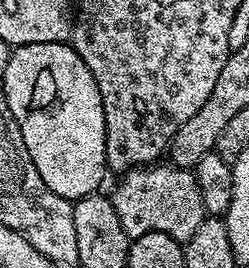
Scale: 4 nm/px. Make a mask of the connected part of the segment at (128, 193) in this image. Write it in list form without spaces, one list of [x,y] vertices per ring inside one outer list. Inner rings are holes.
[[[160,166],[133,167],[119,176],[120,184],[110,191],[114,213],[118,213],[118,221],[122,221],[122,229],[126,229],[129,240],[146,233],[166,233],[186,241],[194,237],[194,229],[206,218],[195,174],[186,167]]]

